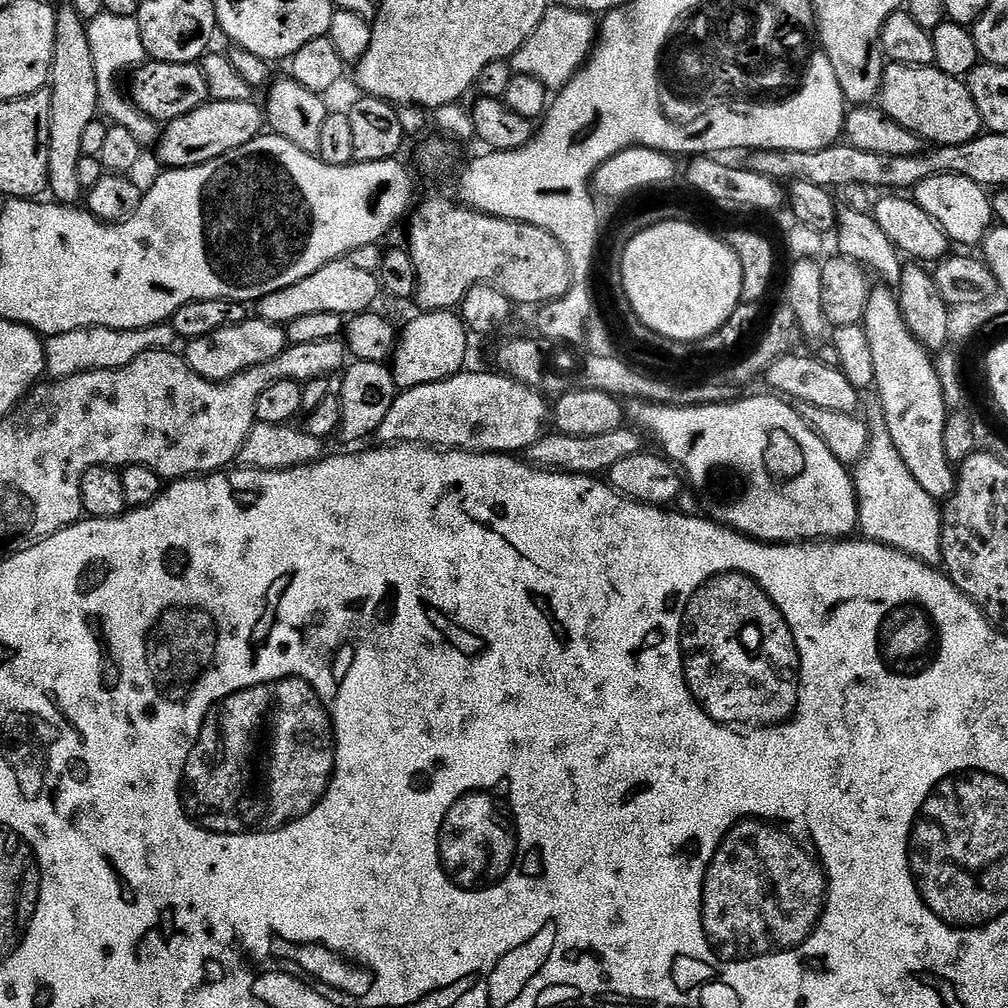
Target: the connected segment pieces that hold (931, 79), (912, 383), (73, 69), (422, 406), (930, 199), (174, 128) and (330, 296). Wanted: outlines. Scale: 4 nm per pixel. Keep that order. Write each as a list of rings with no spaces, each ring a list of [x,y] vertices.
[[[889,63],[884,69],[883,86],[881,88],[880,106],[886,115],[898,126],[904,126],[921,141],[932,146],[945,144],[965,144],[981,135],[982,125],[978,106],[974,106],[974,98],[970,94],[967,83],[961,77],[946,74],[940,68],[929,66],[926,68],[912,68],[909,64]]]
[[[884,286],[873,287],[862,323],[866,338],[870,338],[876,379],[874,387],[882,398],[890,438],[894,438],[894,446],[898,446],[898,454],[902,454],[902,462],[906,462],[906,470],[914,474],[918,486],[922,486],[930,498],[946,502],[956,489],[956,472],[943,448],[950,407],[944,401],[946,393],[933,357],[909,334],[900,313],[899,299]]]
[[[71,6],[56,13],[54,58],[50,77],[50,154],[48,155],[48,187],[51,199],[58,204],[76,206],[81,203],[78,186],[78,162],[83,156],[82,137],[86,126],[98,118],[98,78],[94,74],[94,54],[90,54],[90,38],[85,20]]]
[[[461,370],[444,380],[403,389],[382,422],[379,443],[419,444],[461,452],[523,453],[545,435],[550,424],[549,401],[511,376],[493,371]]]
[[[931,176],[914,189],[914,199],[938,226],[947,234],[949,241],[956,244],[983,245],[994,224],[992,196],[985,185],[961,176]]]
[[[212,100],[198,106],[198,110],[190,110],[190,114],[182,114],[182,118],[174,118],[163,125],[158,139],[155,141],[156,156],[164,163],[165,169],[197,168],[199,164],[210,162],[214,158],[222,158],[222,154],[230,154],[238,150],[238,146],[246,146],[266,128],[266,112],[256,102],[218,102]]]
[[[341,258],[322,266],[322,270],[314,270],[310,278],[302,278],[302,282],[286,286],[286,290],[266,294],[261,300],[255,301],[254,312],[266,322],[281,326],[286,326],[294,322],[294,318],[302,318],[305,314],[338,314],[351,318],[358,312],[369,311],[379,296],[382,296],[382,287],[377,273],[358,270],[358,266],[350,266],[346,258]]]

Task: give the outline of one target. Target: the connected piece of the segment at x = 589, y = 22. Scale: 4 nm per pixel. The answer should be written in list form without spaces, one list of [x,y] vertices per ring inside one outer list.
[[[549,6],[542,22],[538,22],[538,30],[511,56],[512,71],[517,76],[538,78],[550,90],[565,88],[588,63],[597,35],[598,20],[593,13]]]

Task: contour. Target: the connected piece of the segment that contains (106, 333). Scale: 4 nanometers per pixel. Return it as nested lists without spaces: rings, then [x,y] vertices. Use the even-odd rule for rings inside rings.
[[[171,323],[155,324],[138,330],[114,330],[113,328],[79,328],[66,334],[47,337],[44,346],[44,367],[49,377],[61,380],[79,372],[110,370],[130,366],[134,358],[147,352],[167,352],[178,344],[176,331]]]

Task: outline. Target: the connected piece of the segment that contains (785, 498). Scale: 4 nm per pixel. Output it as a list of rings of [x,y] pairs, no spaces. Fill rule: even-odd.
[[[776,394],[770,396],[752,396],[749,400],[733,399],[723,404],[697,404],[695,406],[673,406],[670,404],[649,404],[636,402],[630,408],[630,420],[641,433],[656,432],[660,438],[663,455],[667,456],[673,464],[682,469],[683,475],[690,483],[691,491],[699,496],[700,507],[706,513],[707,519],[714,520],[724,528],[732,528],[743,536],[754,540],[764,541],[765,538],[799,538],[801,542],[819,542],[822,540],[839,540],[848,538],[857,531],[859,506],[856,501],[855,482],[853,473],[849,471],[842,461],[831,453],[830,447],[803,419],[799,411],[787,399]]]

